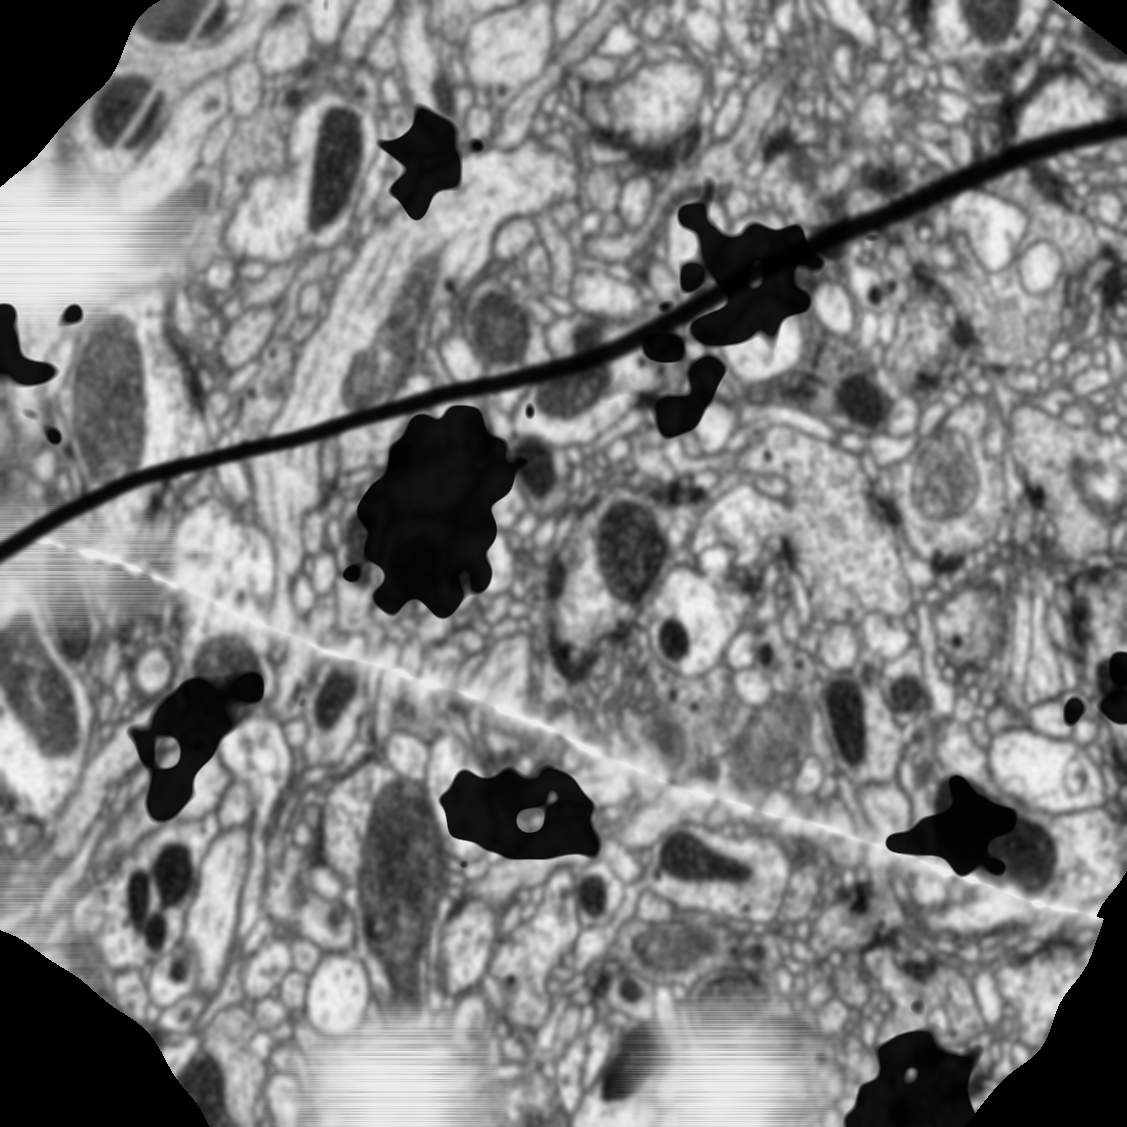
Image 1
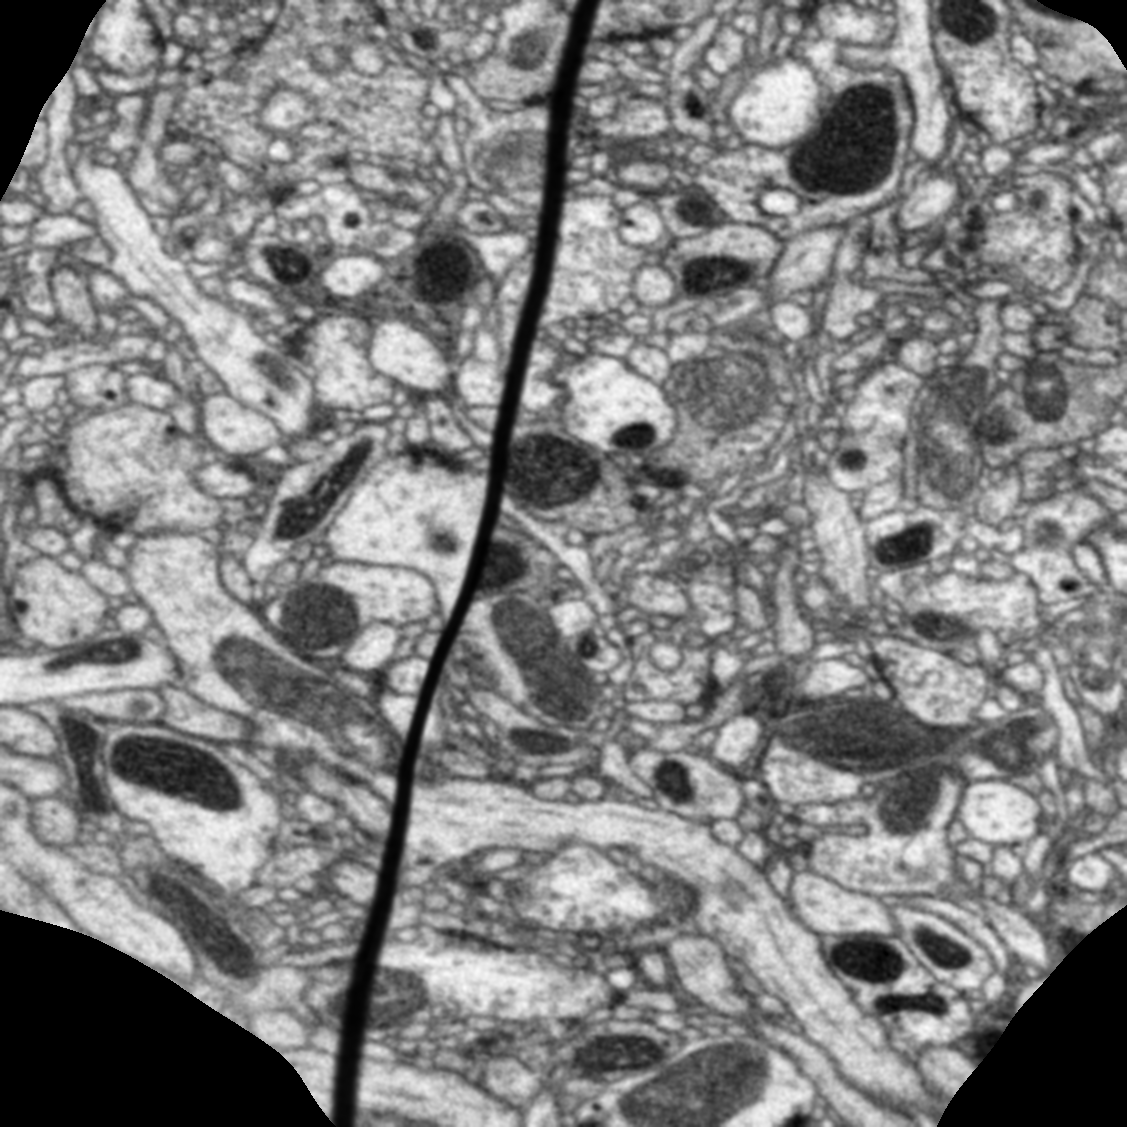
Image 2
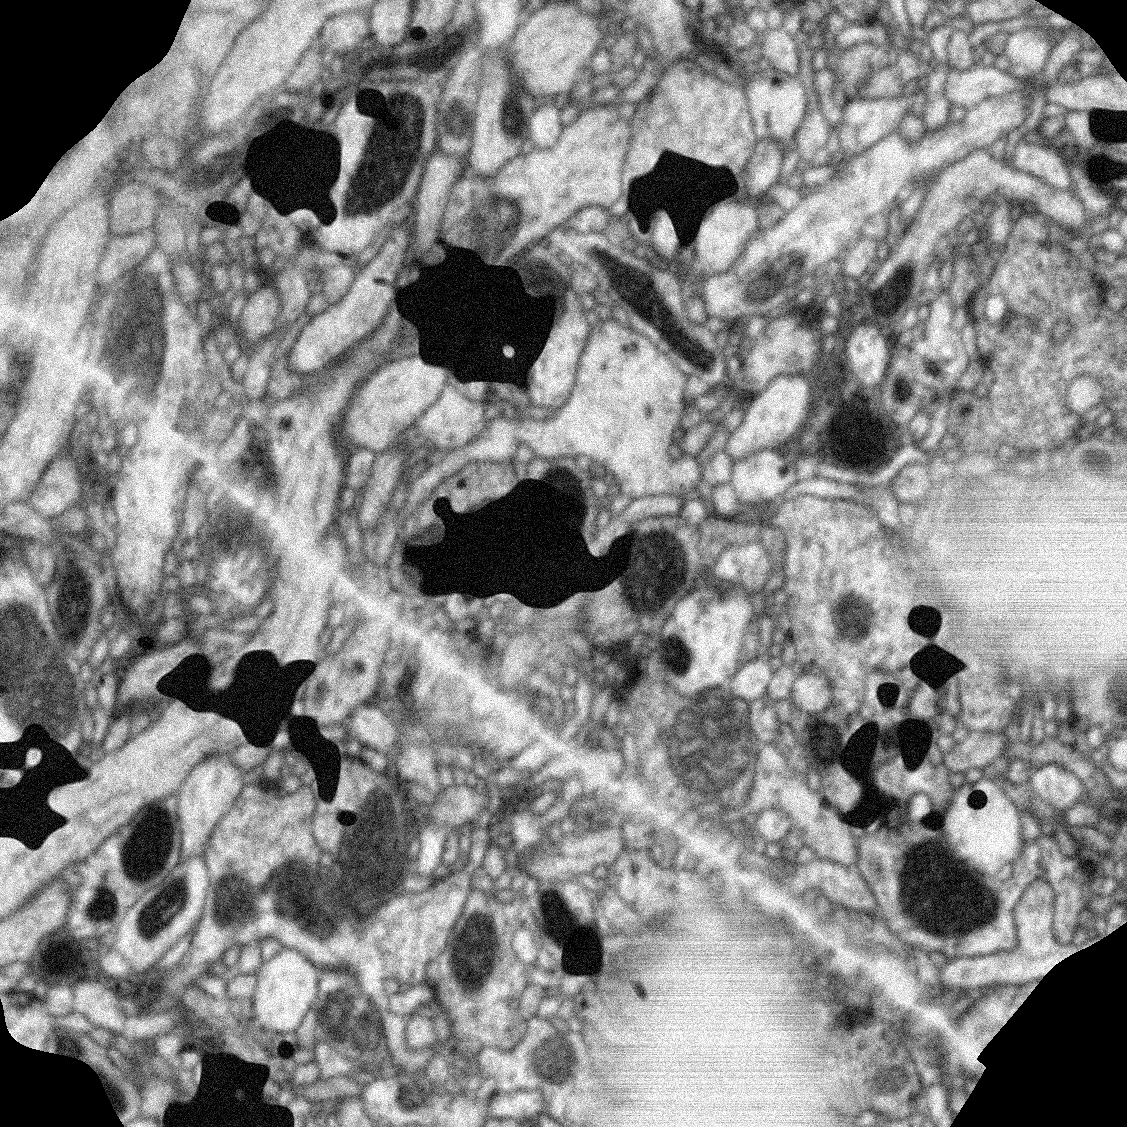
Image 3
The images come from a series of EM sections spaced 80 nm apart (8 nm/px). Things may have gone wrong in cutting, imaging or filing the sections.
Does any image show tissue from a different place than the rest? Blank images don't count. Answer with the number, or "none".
none

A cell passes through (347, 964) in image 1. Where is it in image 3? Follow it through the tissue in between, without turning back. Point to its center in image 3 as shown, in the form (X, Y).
(288, 984)

